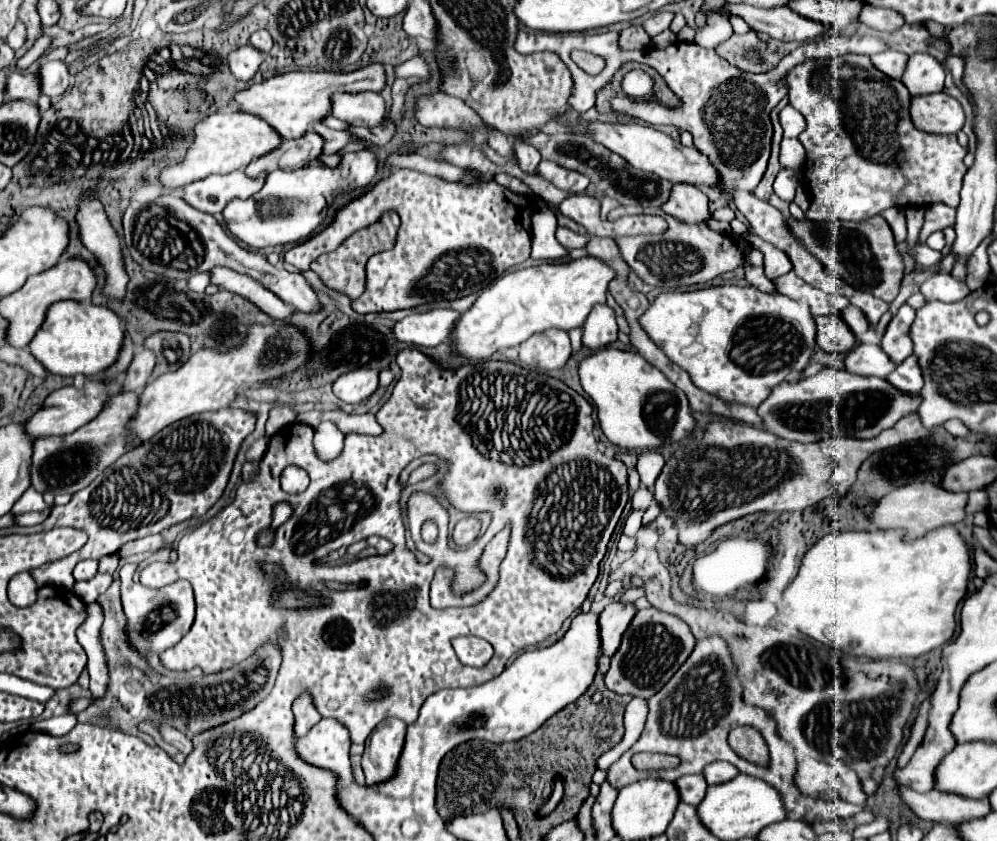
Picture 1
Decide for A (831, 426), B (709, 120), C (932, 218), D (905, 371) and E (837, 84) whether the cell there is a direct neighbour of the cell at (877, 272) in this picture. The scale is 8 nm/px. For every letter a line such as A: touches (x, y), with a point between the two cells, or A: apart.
A: apart
B: touches (804, 247)
C: apart
D: apart
E: touches (838, 219)

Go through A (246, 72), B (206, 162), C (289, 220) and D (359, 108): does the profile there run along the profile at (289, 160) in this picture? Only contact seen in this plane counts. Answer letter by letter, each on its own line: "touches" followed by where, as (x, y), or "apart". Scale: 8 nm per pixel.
A: apart
B: touches (264, 154)
C: touches (287, 170)
D: apart

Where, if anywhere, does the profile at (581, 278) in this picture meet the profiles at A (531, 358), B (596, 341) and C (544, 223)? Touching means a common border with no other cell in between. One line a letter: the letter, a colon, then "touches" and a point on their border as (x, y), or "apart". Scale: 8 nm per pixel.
A: touches (543, 331)
B: touches (590, 311)
C: touches (547, 260)

